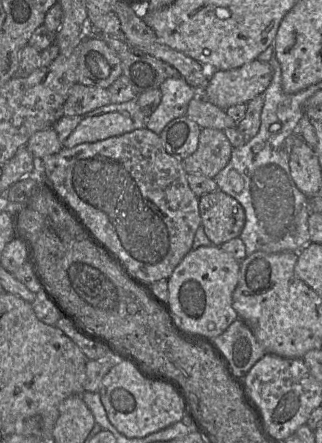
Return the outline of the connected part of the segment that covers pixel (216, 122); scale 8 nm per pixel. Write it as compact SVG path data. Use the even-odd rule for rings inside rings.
M196 96L189 102L186 116L195 121L202 129L213 128L223 131L226 128L237 126L237 123L227 115L225 110L211 104L203 96Z

